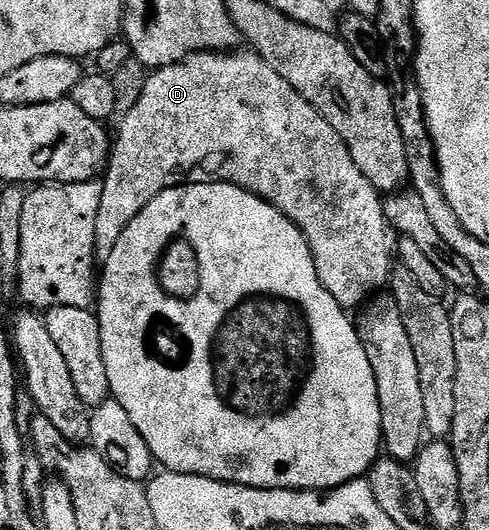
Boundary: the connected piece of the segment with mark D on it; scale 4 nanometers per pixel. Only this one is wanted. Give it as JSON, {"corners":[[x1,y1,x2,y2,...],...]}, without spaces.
{"corners":[[234,50,229,54,225,52,197,52,195,56,181,60,179,64,159,68,147,75,144,94,140,94,140,102,136,102,136,106,121,117,122,125,119,126,118,136,116,132,116,139,110,149,110,158,102,180,100,214,96,214,95,257,99,261,105,262,108,254,112,254,120,234,124,234,124,230,128,230,128,222,132,222,132,218,136,218,136,214,140,214,140,210,144,210,144,206,148,206,148,202,152,202,152,198,164,194,164,190,178,188,181,184,204,184,207,182,234,184,237,188,248,190,259,196,264,202,276,206,276,210,280,210,280,214,287,216,302,231,310,247,310,253,314,256,316,274,319,282,324,286,324,290,328,290,328,294,332,294,332,298,336,298,336,302,341,308,358,310,375,293,385,289,390,282,392,240,390,244,391,233,388,231,386,215,382,209,383,197,374,189,372,182,368,182,368,178,364,178,364,174,360,174,360,166,356,166,356,162,352,162,352,154,348,150,344,138,340,138,340,134,336,134,336,130,332,130,332,126,328,126,328,122,318,113,316,106,309,104,298,91,292,86,288,86,288,82,284,82,284,78,280,78,280,74,276,74,276,70,272,70,272,66,268,66,268,62,264,62,253,51,242,51]]}

